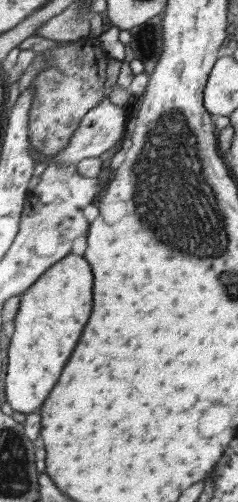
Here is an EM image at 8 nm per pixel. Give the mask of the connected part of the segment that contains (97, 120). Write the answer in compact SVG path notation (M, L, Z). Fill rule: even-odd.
M104 96L90 112L84 115L80 126L74 131L65 149L61 150L60 154L55 157L54 162L59 165L77 165L84 158L99 157L128 134L130 124L126 121L124 107L114 105L110 102L110 99Z

